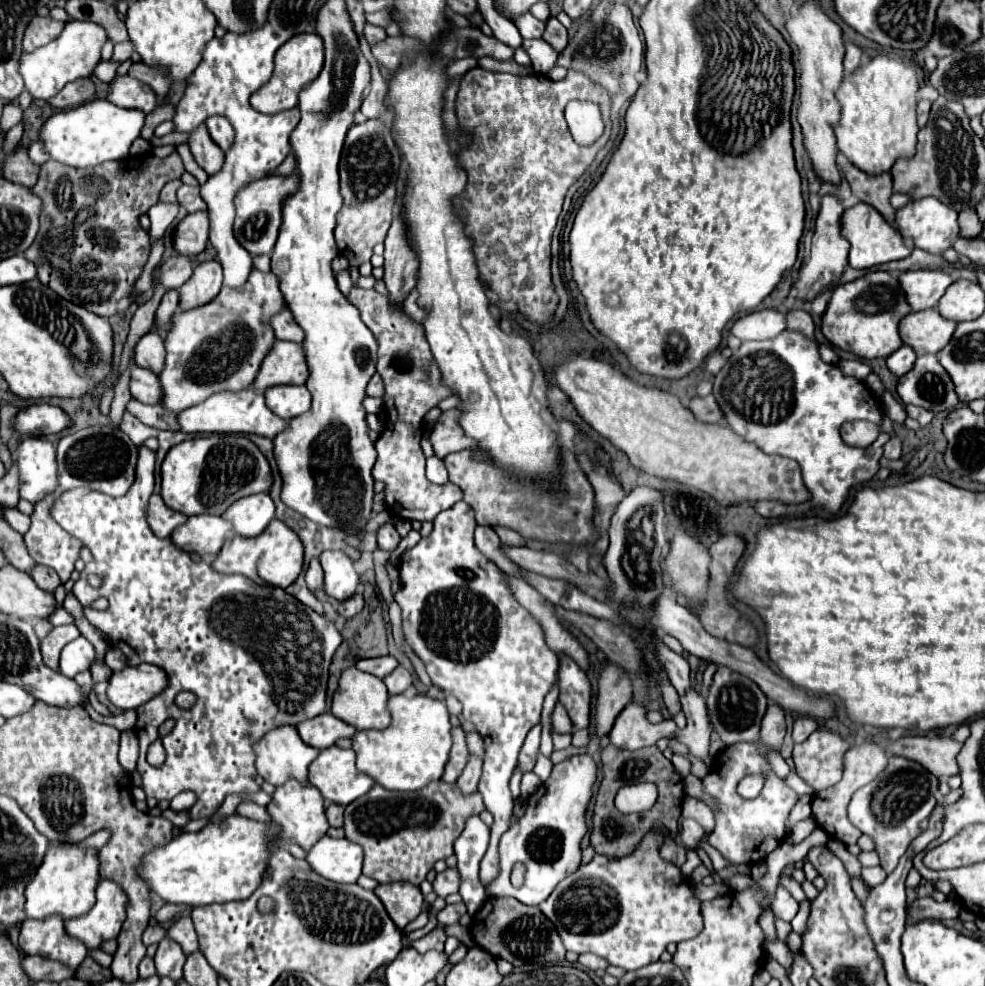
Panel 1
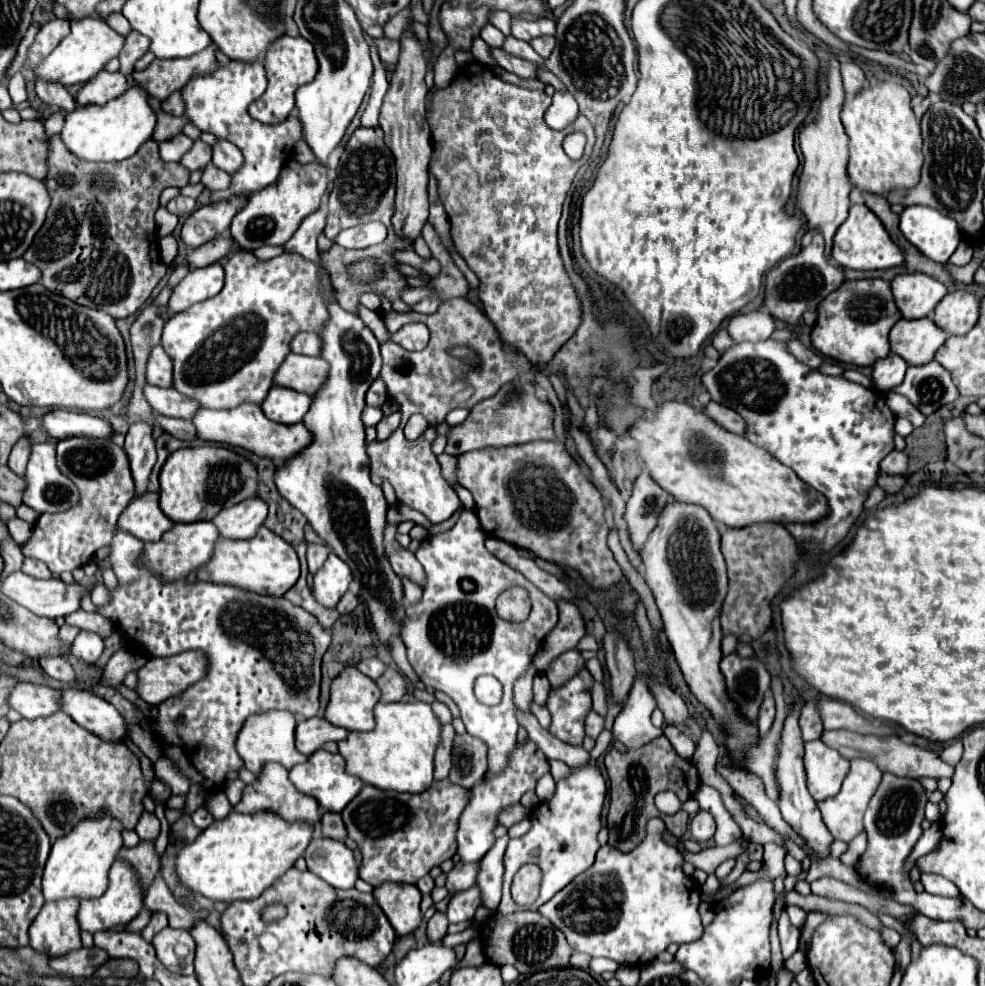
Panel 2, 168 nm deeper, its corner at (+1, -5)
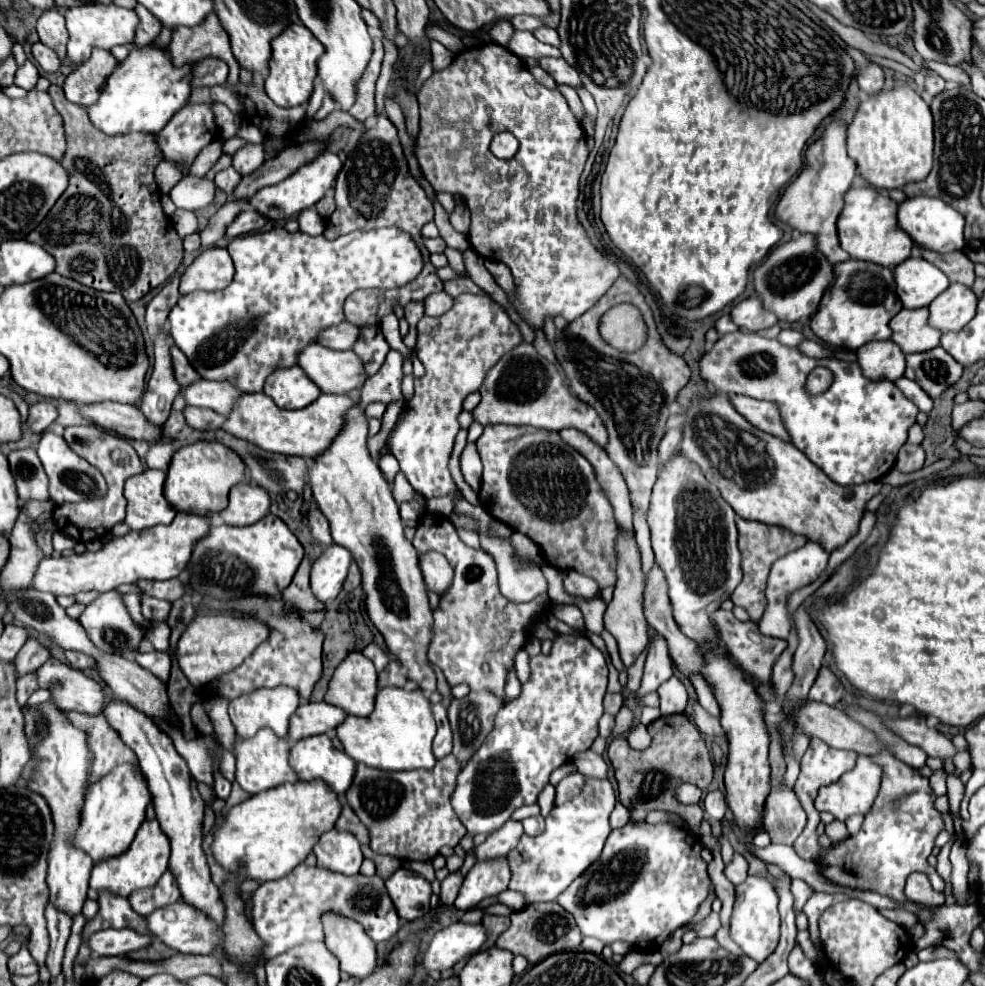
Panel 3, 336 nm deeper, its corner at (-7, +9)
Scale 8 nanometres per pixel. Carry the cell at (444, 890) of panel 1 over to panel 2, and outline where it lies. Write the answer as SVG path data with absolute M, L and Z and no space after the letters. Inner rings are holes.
M455 863L455 867L447 873L447 889L453 893L465 891L475 885L477 863Z

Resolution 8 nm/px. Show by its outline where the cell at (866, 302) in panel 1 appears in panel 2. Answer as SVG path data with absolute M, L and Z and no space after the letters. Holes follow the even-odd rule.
M885 279L845 281L837 291L833 291L833 295L819 303L817 315L817 325L811 331L813 345L823 355L857 367L869 367L877 359L889 355L889 331L901 319L901 311L893 299L891 283Z

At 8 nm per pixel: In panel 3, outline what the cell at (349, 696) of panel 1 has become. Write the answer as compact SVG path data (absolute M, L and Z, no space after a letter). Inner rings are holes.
M351 651L335 669L325 701L341 707L347 715L367 717L373 711L375 695L377 671L373 663L361 651Z

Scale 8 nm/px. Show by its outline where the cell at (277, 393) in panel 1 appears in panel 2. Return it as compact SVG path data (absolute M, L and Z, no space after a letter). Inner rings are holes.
M271 387L269 395L261 403L261 409L271 421L293 425L303 419L309 405L311 397L307 393L299 393L285 387Z

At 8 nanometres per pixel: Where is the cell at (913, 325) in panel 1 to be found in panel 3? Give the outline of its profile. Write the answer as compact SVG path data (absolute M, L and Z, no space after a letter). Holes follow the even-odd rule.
M901 309L891 319L891 341L903 353L921 353L939 345L941 331L927 325L929 309Z

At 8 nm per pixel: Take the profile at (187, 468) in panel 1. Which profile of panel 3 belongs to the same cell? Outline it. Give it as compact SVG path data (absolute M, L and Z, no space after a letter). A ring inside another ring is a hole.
M199 441L195 445L181 447L173 455L167 475L169 481L165 481L165 499L173 505L173 509L209 515L225 509L229 489L245 477L245 465L229 447L213 441Z

